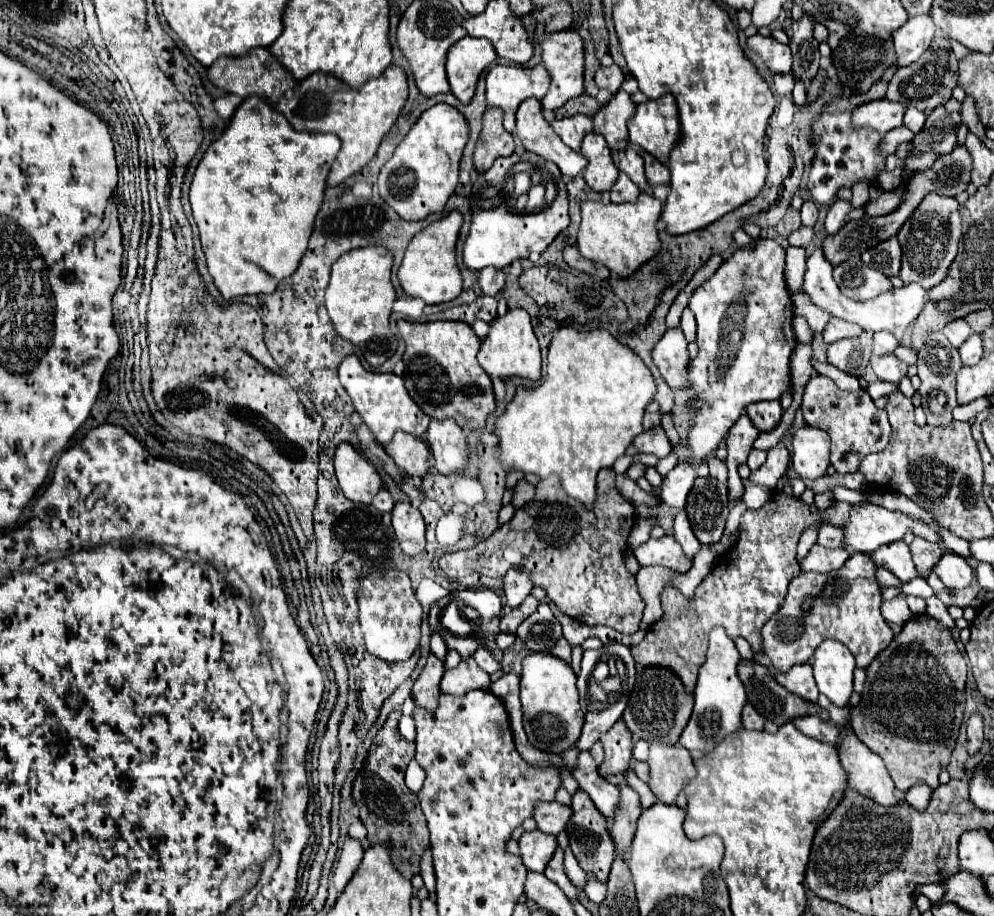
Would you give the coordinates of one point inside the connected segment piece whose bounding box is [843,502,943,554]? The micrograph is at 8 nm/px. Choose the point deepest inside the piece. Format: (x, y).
(870, 526)

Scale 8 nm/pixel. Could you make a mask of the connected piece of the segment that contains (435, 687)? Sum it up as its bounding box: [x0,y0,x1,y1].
[411,654,443,710]

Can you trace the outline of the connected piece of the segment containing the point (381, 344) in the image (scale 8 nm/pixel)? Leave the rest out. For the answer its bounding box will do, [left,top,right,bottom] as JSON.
[325,246,395,368]

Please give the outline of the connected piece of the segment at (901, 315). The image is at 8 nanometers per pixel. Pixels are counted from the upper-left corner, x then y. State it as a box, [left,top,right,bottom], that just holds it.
[803,248,929,340]

